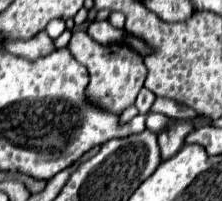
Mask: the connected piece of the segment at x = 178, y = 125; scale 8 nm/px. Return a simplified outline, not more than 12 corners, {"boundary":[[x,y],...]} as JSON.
{"boundary":[[172,121],[158,133],[162,161],[174,157],[192,121]]}

